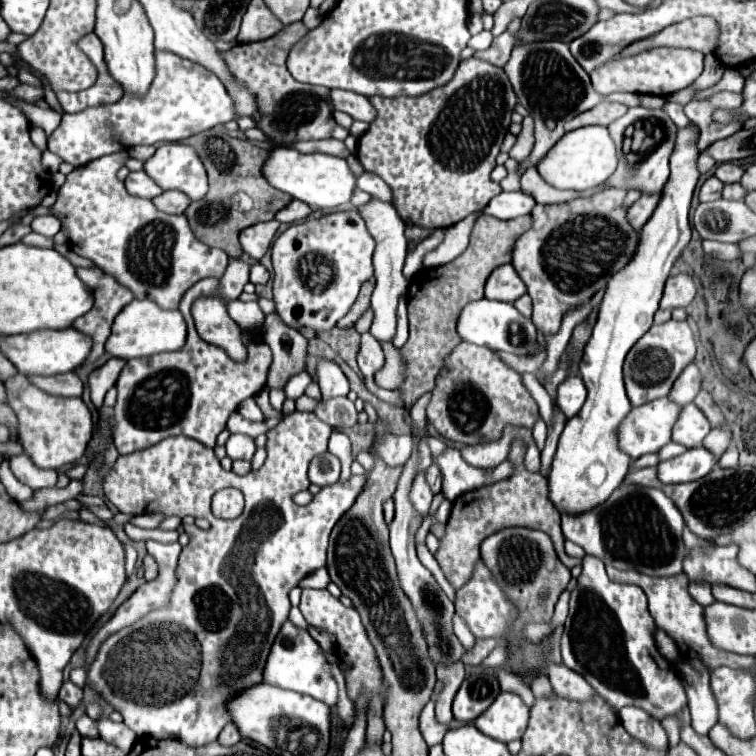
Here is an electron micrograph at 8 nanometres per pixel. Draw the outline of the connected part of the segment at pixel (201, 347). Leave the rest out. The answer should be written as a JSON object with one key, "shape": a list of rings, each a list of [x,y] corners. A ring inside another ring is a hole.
{"shape":[[[202,279],[184,293],[180,311],[188,323],[188,339],[180,351],[130,359],[122,369],[116,381],[118,399],[114,405],[112,431],[112,439],[120,455],[146,449],[172,435],[186,435],[214,447],[216,437],[224,431],[230,413],[234,413],[244,399],[254,397],[266,385],[266,371],[270,367],[272,353],[264,341],[252,343],[248,347],[250,359],[240,365],[222,353],[224,349],[198,337],[190,307],[198,297],[212,295],[216,287],[218,279]]]}

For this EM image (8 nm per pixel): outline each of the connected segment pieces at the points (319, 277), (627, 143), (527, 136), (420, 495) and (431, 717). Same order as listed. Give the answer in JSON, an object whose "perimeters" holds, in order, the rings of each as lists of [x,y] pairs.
{"perimeters":[[[[338,211],[322,215],[320,219],[308,219],[304,223],[290,225],[272,245],[274,265],[274,303],[282,323],[292,329],[308,327],[314,333],[330,331],[348,313],[356,301],[364,281],[372,277],[372,253],[374,239],[370,237],[358,211]]],[[[632,107],[624,117],[608,125],[612,139],[618,149],[618,169],[608,179],[612,187],[622,189],[638,189],[642,193],[658,193],[666,185],[670,177],[670,153],[676,145],[678,127],[670,117],[666,117],[664,109],[646,109]]],[[[524,117],[524,121],[522,121],[522,133],[518,135],[516,145],[512,147],[510,157],[514,157],[516,161],[524,161],[530,155],[534,143],[534,119],[532,117]]],[[[420,473],[416,479],[414,479],[414,485],[410,489],[410,503],[414,505],[414,509],[422,515],[428,515],[430,511],[430,505],[432,505],[432,491],[424,479],[424,473]]],[[[437,680],[432,697],[430,698],[430,703],[424,707],[424,711],[422,711],[422,715],[420,715],[420,729],[422,729],[424,739],[426,739],[426,743],[428,743],[430,747],[432,747],[432,745],[438,745],[438,743],[444,739],[444,735],[446,735],[448,729],[468,725],[466,721],[462,723],[462,721],[458,721],[458,719],[454,719],[454,721],[450,721],[450,723],[438,723],[438,719],[436,719],[436,715],[434,715],[434,708],[440,689],[442,689],[442,682]]]]}

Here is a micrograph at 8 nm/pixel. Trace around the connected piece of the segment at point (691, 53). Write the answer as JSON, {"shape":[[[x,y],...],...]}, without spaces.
{"shape":[[[656,47],[650,51],[642,51],[632,57],[620,57],[614,61],[608,61],[606,65],[594,69],[590,73],[592,85],[598,93],[610,95],[616,91],[628,91],[628,93],[648,93],[648,95],[672,95],[680,89],[690,87],[704,69],[704,55],[694,49],[672,49],[672,47]]]}

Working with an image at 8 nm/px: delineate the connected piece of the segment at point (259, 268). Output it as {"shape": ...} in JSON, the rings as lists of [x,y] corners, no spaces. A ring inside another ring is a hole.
{"shape":[[[256,263],[256,265],[252,265],[252,269],[250,269],[250,281],[252,281],[254,285],[268,283],[268,279],[270,279],[270,273],[266,271],[266,267],[264,267],[262,263]]]}

